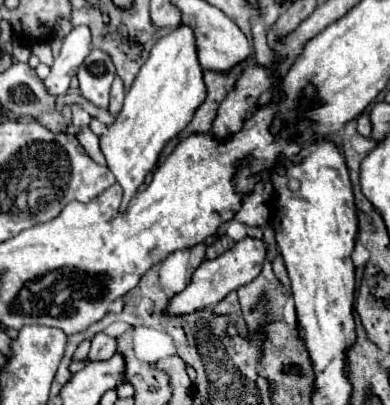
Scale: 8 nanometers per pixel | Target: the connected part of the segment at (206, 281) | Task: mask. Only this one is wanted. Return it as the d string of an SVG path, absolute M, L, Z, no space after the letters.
M243 238L239 242L235 242L233 248L229 248L227 252L223 252L221 256L213 258L213 260L205 260L193 274L193 280L187 284L187 288L183 292L179 292L177 296L173 296L171 304L169 304L169 312L171 314L187 314L199 308L213 308L217 302L221 302L231 290L237 290L239 286L255 280L261 270L263 270L263 262L265 262L267 250L265 244L257 238Z

